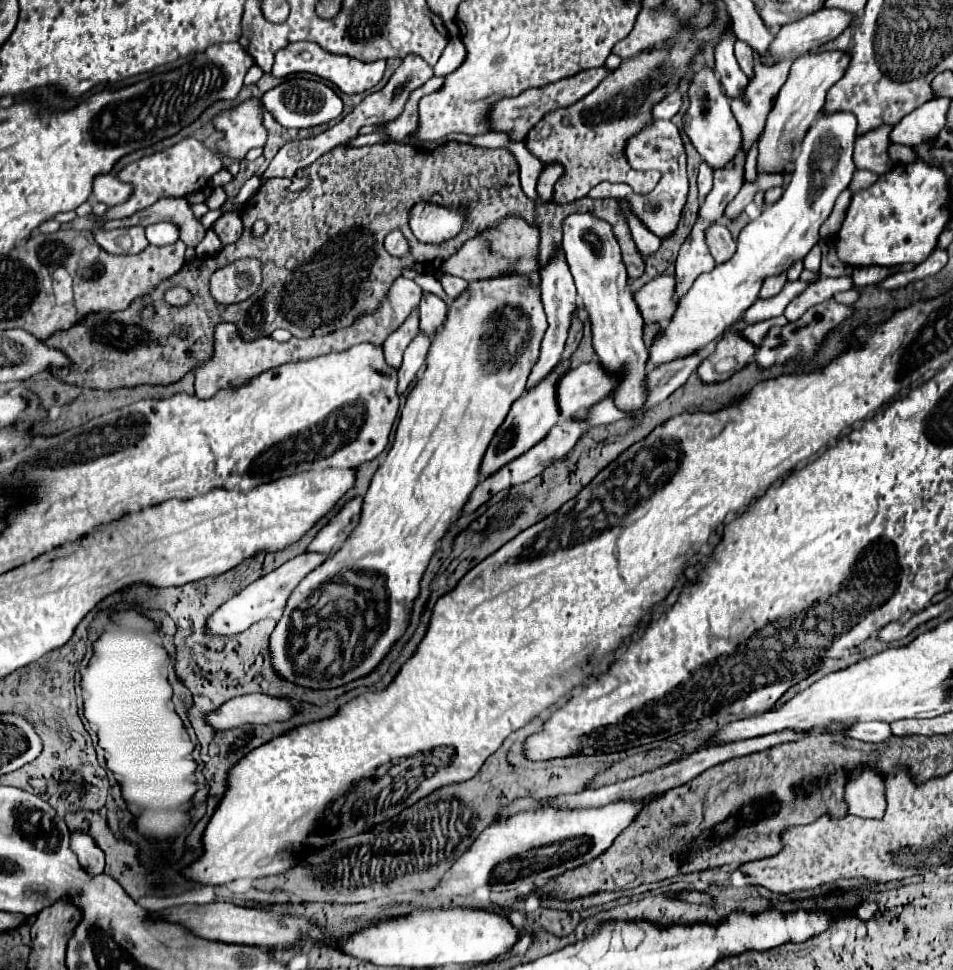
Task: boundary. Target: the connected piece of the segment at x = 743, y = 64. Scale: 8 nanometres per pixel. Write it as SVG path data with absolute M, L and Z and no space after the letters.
M738 39L736 45L734 45L734 53L736 53L736 59L738 59L740 69L742 69L748 77L752 77L752 67L754 67L754 63L752 63L750 45L748 45L748 43L742 43L742 41Z

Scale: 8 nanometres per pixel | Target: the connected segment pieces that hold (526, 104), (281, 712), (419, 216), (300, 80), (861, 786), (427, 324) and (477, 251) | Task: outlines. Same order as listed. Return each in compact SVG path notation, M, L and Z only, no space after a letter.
M606 65L598 67L598 69L590 69L590 71L580 71L574 77L566 77L560 79L558 83L550 83L546 87L538 87L538 89L526 89L522 95L512 97L512 99L502 99L500 103L494 105L492 111L492 131L508 131L510 137L514 141L524 139L528 129L532 129L548 111L556 111L562 107L570 107L576 101L580 101L582 97L586 97L588 93L592 93L602 79L606 79L612 73L612 69L608 69Z
M244 695L226 701L218 711L212 711L206 717L206 723L214 727L214 731L234 729L246 723L270 723L270 721L286 721L292 713L292 707L286 701L268 695Z
M416 203L408 215L412 233L422 243L442 243L452 239L466 225L466 213L462 207L442 207L436 203Z
M288 77L274 89L266 91L262 95L262 103L266 111L272 113L272 117L282 125L282 127L292 127L292 129L302 129L302 127L314 127L328 123L336 119L342 113L342 99L322 81L314 79L304 79L304 77Z
M862 767L860 773L848 779L844 785L848 813L854 813L858 817L882 817L884 793L878 793L882 787L882 779L870 767Z
M424 291L420 301L420 329L426 335L434 335L434 331L444 323L446 319L446 303L434 295Z
M506 215L506 219L502 219L498 225L466 241L462 249L442 265L442 271L458 275L466 281L488 279L502 273L534 273L534 267L538 267L538 235L540 231L536 225L528 225L522 217Z

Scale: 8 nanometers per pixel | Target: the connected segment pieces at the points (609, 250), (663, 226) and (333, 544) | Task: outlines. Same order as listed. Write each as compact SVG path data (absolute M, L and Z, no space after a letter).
M572 213L562 223L562 233L562 249L566 253L578 297L582 299L582 305L586 307L592 323L594 351L608 371L622 373L622 383L614 391L614 401L624 411L640 409L646 399L642 381L646 377L648 359L648 351L642 339L644 319L628 287L626 265L622 263L622 251L614 239L614 231L604 219L598 219L590 213Z
M656 120L650 127L646 127L638 133L632 135L626 141L626 159L630 166L638 171L656 170L660 171L662 179L660 183L644 197L630 197L630 187L624 183L598 183L594 189L590 189L590 197L614 197L614 199L628 199L634 213L642 223L656 233L658 237L668 237L676 225L678 217L682 213L682 207L686 203L688 195L688 177L686 177L686 153L684 145L678 133L678 127L670 120Z
M354 497L344 505L344 509L332 517L332 521L314 537L314 541L308 545L308 551L332 551L340 547L348 535L354 531L358 525L358 517L362 511L362 497Z

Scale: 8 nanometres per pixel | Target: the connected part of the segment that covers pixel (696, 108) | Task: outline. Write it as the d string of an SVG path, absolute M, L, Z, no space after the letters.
M704 65L698 71L694 71L692 77L694 79L690 81L690 89L688 89L690 107L684 115L684 131L690 137L696 151L702 155L702 159L712 169L718 169L724 167L738 153L738 147L742 143L742 133L736 123L736 117L730 111L730 99L722 91L722 83L716 71Z

